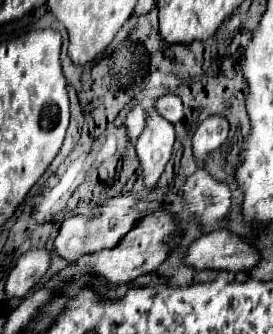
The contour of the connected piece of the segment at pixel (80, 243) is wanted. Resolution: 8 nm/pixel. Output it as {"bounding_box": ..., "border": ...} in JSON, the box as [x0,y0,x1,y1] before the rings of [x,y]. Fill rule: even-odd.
{"bounding_box":[53,196,159,262],"border":[[[119,196],[119,198],[109,198],[105,200],[103,206],[91,208],[85,214],[79,214],[75,218],[65,220],[59,226],[57,238],[53,240],[53,252],[63,258],[65,262],[75,262],[85,254],[95,254],[103,248],[111,248],[115,246],[133,226],[135,222],[141,218],[143,212],[147,210],[155,210],[159,206],[159,202],[153,200],[141,200],[139,196]]]}

